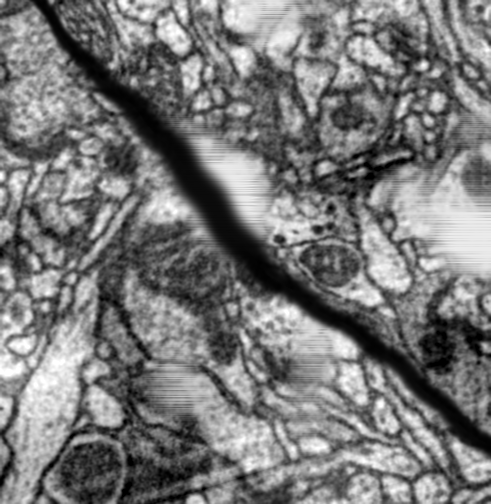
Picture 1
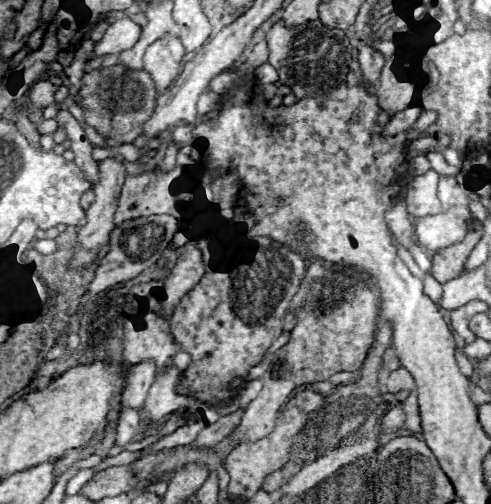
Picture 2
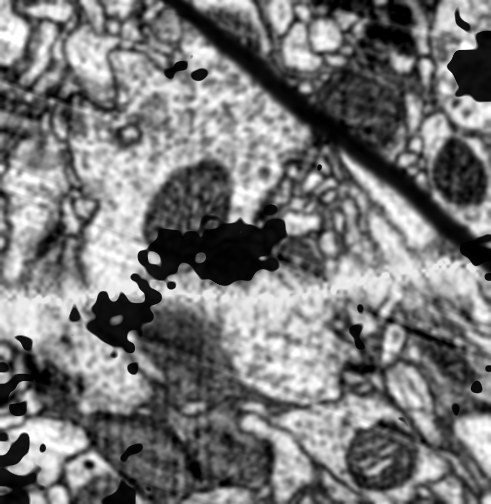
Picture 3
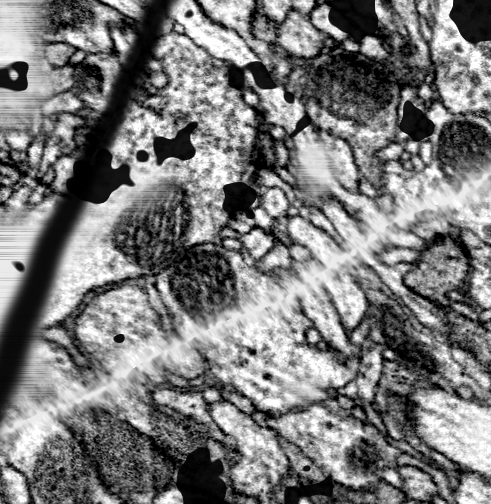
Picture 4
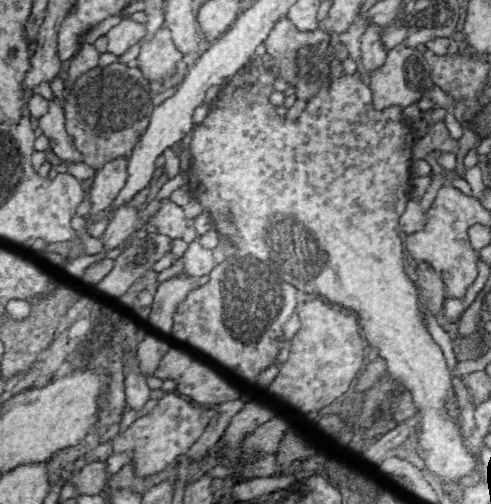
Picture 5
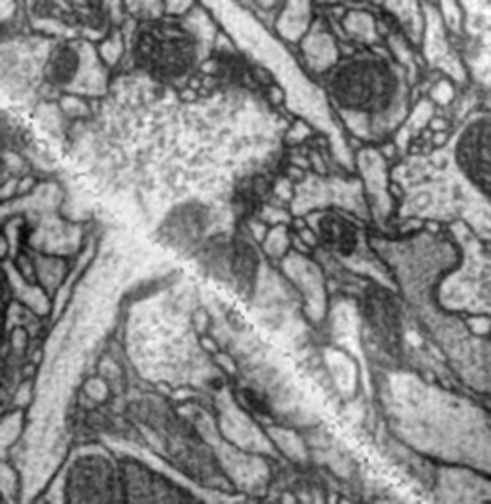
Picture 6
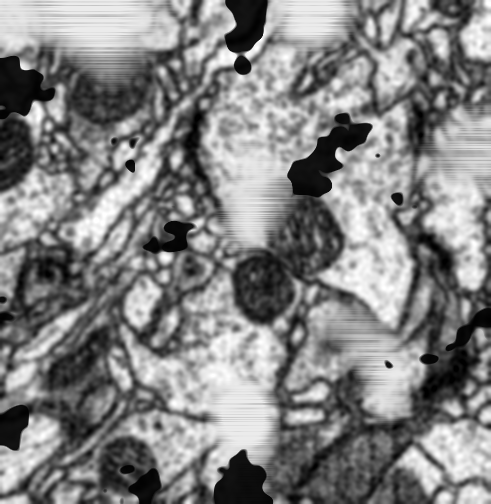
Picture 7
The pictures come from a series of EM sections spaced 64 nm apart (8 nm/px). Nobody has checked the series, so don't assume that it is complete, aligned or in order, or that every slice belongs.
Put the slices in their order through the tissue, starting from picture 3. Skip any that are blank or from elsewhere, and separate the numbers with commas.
3, 7, 4, 5, 6, 2, 1

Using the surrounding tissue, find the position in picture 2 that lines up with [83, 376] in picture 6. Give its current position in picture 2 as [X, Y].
[413, 370]

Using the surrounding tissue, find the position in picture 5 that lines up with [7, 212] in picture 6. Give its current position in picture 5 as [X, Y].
[483, 216]

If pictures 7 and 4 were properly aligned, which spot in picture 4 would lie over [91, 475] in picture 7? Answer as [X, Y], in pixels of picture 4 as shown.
[401, 467]

